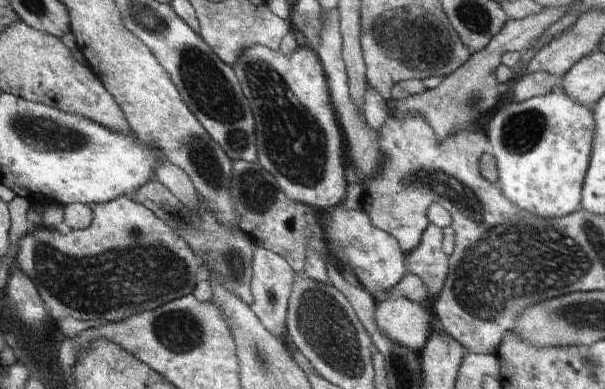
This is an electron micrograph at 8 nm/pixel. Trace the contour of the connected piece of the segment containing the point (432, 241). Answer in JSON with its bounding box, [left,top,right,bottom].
[403,223,450,301]

